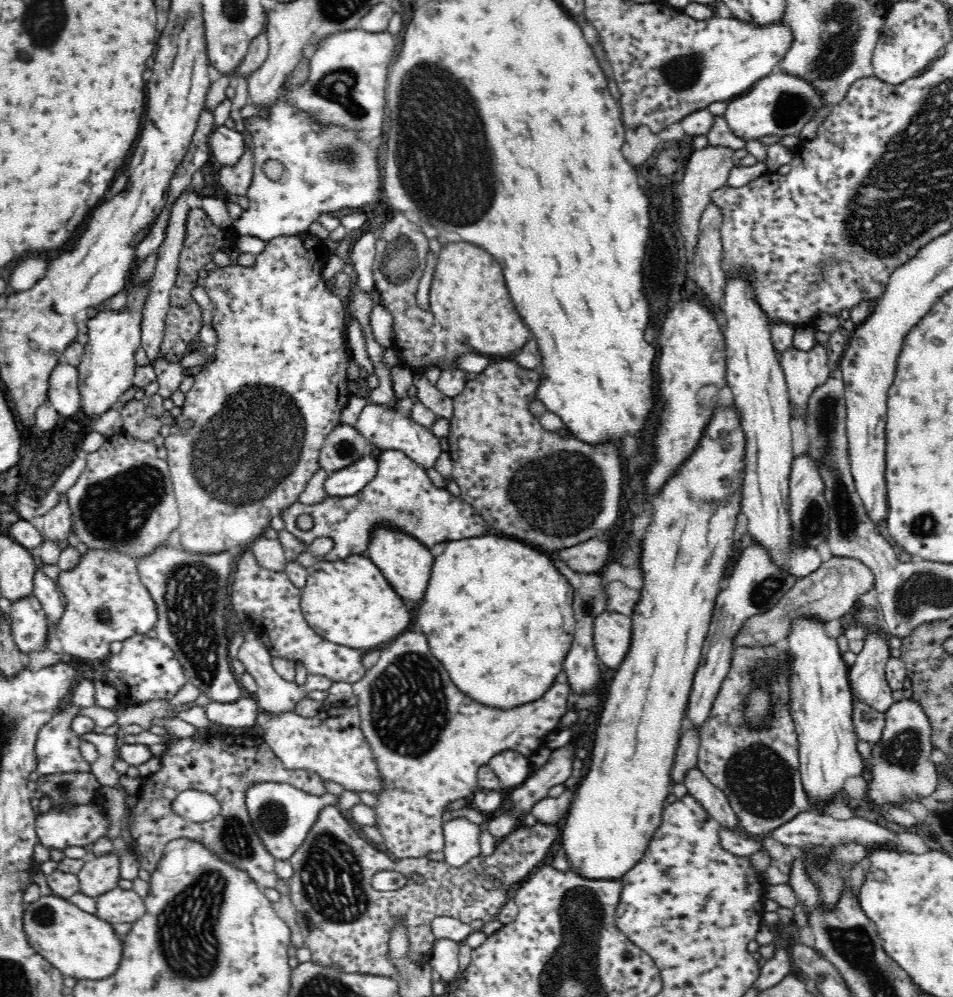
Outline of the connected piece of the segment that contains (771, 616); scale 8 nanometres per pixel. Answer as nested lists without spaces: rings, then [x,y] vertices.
[[[832,557],[828,562],[822,563],[817,571],[798,579],[794,586],[783,596],[782,600],[776,607],[772,608],[767,613],[762,613],[756,616],[751,616],[745,625],[739,630],[736,635],[735,644],[750,647],[765,647],[768,645],[776,644],[779,640],[784,640],[790,632],[790,622],[796,616],[813,616],[820,620],[840,620],[845,614],[851,614],[856,606],[860,603],[860,596],[866,594],[875,588],[875,575],[873,572],[860,560],[849,557]]]

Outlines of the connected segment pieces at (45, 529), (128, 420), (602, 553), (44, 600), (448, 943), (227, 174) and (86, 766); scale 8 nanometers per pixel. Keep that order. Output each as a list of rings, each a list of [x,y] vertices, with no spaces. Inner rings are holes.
[[[61,492],[58,502],[38,519],[37,529],[45,540],[55,540],[61,548],[74,542],[73,518],[66,492]]]
[[[131,399],[122,404],[119,411],[123,422],[123,431],[138,440],[153,440],[165,429],[161,419],[149,418],[141,400]]]
[[[594,538],[558,552],[558,558],[568,564],[572,570],[588,573],[597,573],[602,566],[608,566],[610,555],[610,546]]]
[[[40,566],[37,568],[33,578],[33,594],[40,601],[47,619],[51,622],[49,636],[54,637],[56,622],[62,618],[65,610],[66,599],[64,598],[57,581],[42,572]]]
[[[435,938],[428,961],[442,981],[450,981],[461,974],[462,970],[458,965],[460,945],[460,942],[450,938]]]
[[[246,146],[241,159],[233,166],[223,166],[218,172],[218,182],[228,197],[246,196],[254,174],[253,152]]]
[[[66,703],[38,732],[36,771],[41,776],[56,772],[91,772],[91,764],[84,759],[79,747],[79,735],[70,730],[70,722],[75,716],[78,716],[77,705]]]

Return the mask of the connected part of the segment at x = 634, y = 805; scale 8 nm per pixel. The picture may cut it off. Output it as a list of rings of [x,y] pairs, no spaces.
[[[730,407],[729,409],[716,410],[712,422],[707,425],[700,439],[699,445],[695,451],[685,460],[682,468],[678,469],[667,480],[664,488],[650,500],[653,506],[654,515],[652,523],[648,526],[646,533],[641,540],[642,547],[642,565],[643,570],[643,586],[641,587],[641,599],[635,606],[632,619],[632,640],[629,651],[625,654],[622,664],[615,672],[615,676],[610,684],[610,690],[604,707],[602,707],[601,715],[598,717],[599,726],[596,730],[596,739],[592,748],[592,762],[590,762],[590,772],[584,778],[579,780],[575,788],[574,800],[567,814],[564,816],[565,823],[561,830],[561,845],[564,849],[564,855],[570,863],[572,871],[576,875],[592,880],[616,880],[621,881],[623,876],[632,871],[634,867],[642,860],[648,848],[650,839],[656,834],[656,830],[662,824],[662,811],[664,802],[671,793],[675,785],[672,781],[672,768],[676,762],[676,751],[679,740],[685,727],[685,716],[687,713],[687,704],[689,694],[692,688],[693,678],[696,674],[700,659],[701,650],[709,631],[709,624],[714,612],[714,604],[721,587],[724,585],[724,570],[726,570],[726,561],[728,560],[728,552],[732,548],[732,532],[736,526],[736,517],[741,512],[740,502],[742,498],[742,482],[744,478],[744,433],[740,427],[738,409]]]

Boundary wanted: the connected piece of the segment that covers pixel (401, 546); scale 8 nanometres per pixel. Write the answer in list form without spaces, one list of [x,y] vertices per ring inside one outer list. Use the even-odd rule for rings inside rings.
[[[380,527],[371,534],[366,556],[380,569],[382,575],[386,577],[386,581],[404,602],[412,604],[421,602],[431,577],[434,562],[430,549],[402,531],[392,531],[388,527]]]

